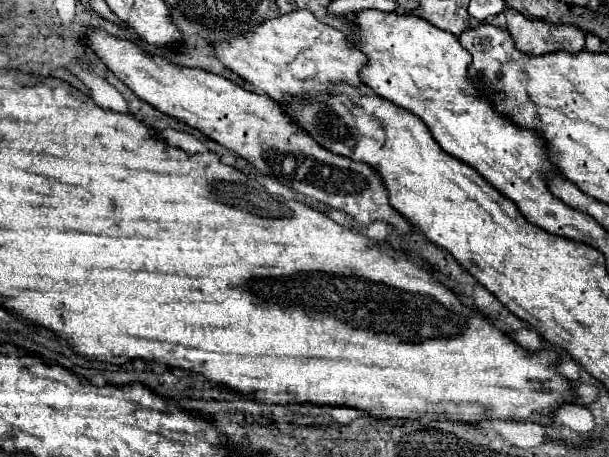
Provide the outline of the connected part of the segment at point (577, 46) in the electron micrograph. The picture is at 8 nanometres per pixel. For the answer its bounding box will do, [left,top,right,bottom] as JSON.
[506,8,586,56]

